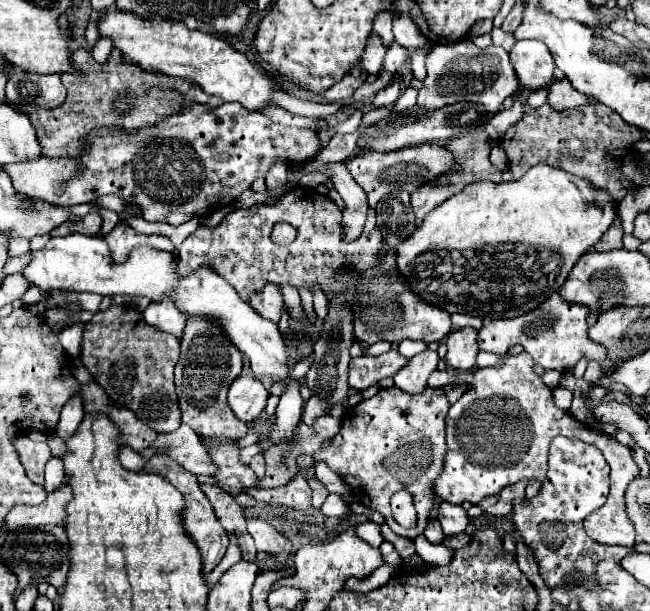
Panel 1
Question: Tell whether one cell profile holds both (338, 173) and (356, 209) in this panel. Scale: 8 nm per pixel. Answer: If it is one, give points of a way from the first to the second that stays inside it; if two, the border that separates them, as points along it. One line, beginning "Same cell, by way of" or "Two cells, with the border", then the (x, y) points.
Same cell, by way of (352, 191)

